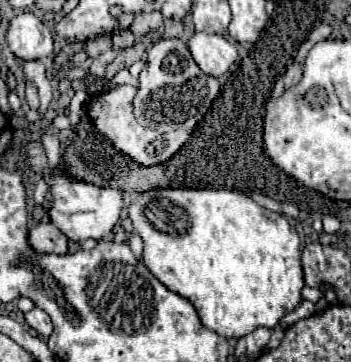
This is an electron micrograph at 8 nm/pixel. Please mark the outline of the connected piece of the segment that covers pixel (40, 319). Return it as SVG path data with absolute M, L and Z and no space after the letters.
M32 308L30 312L26 312L26 324L30 328L34 328L40 336L48 338L52 334L52 322L50 322L50 316L40 310L40 308Z

